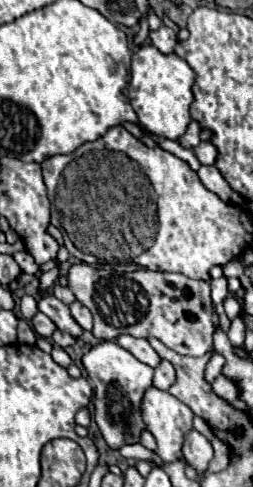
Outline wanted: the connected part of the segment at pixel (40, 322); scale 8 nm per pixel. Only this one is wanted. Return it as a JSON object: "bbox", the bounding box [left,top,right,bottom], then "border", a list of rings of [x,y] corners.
{"bbox":[32,313,56,337],"border":[[[36,313],[36,317],[32,319],[32,327],[40,337],[50,337],[56,331],[56,325],[44,313]]]}

